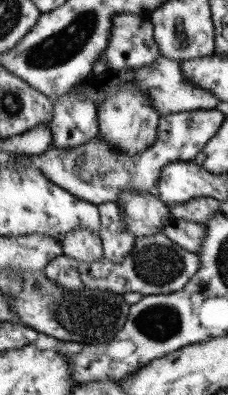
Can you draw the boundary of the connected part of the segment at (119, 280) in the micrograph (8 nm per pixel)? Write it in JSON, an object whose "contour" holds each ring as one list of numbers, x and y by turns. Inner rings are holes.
{"contour":[[163,233,137,237,132,249,121,262,111,262,100,256,93,262,81,262,64,254,56,256,42,270,47,279,61,289,99,289,125,295,137,292,141,295,170,294,181,290,199,269,200,260,195,253,187,252]]}

